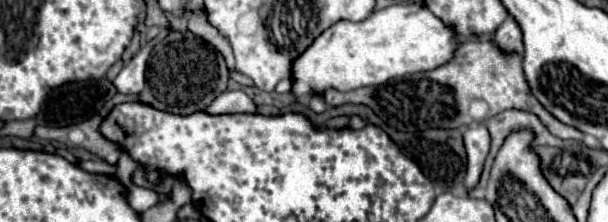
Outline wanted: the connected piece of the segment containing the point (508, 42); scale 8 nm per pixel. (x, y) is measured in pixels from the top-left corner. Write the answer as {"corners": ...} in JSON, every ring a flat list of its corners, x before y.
{"corners":[[508,16,496,30,494,42,506,52,522,52,522,30,514,16]]}

